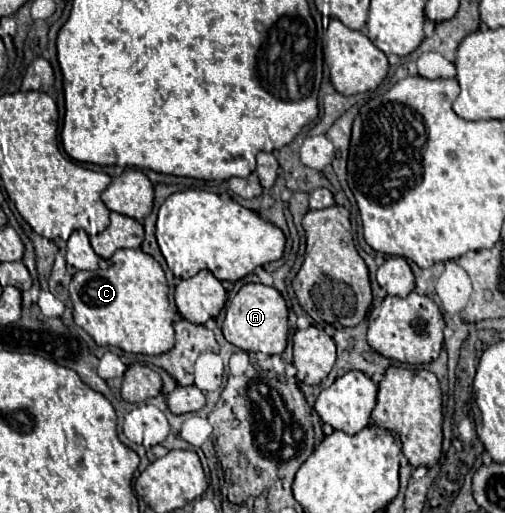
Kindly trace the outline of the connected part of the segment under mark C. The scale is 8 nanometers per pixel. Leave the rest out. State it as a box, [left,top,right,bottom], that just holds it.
[69,248,175,354]

